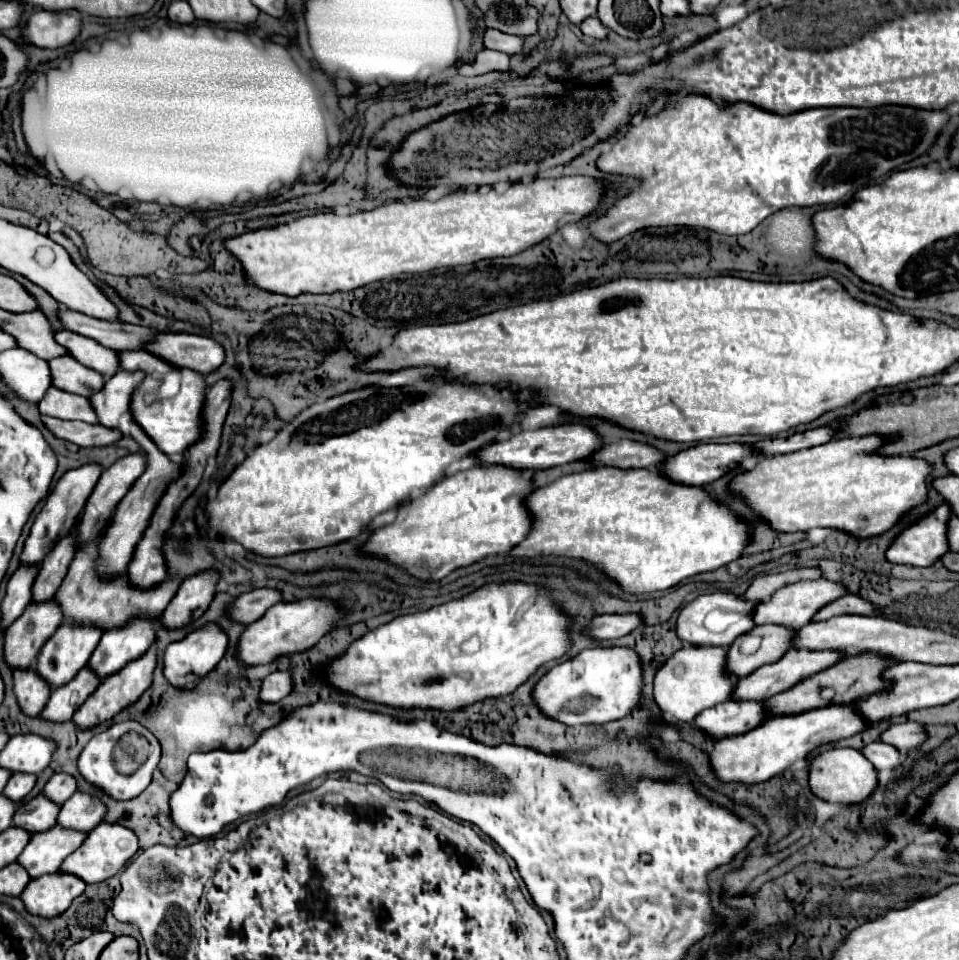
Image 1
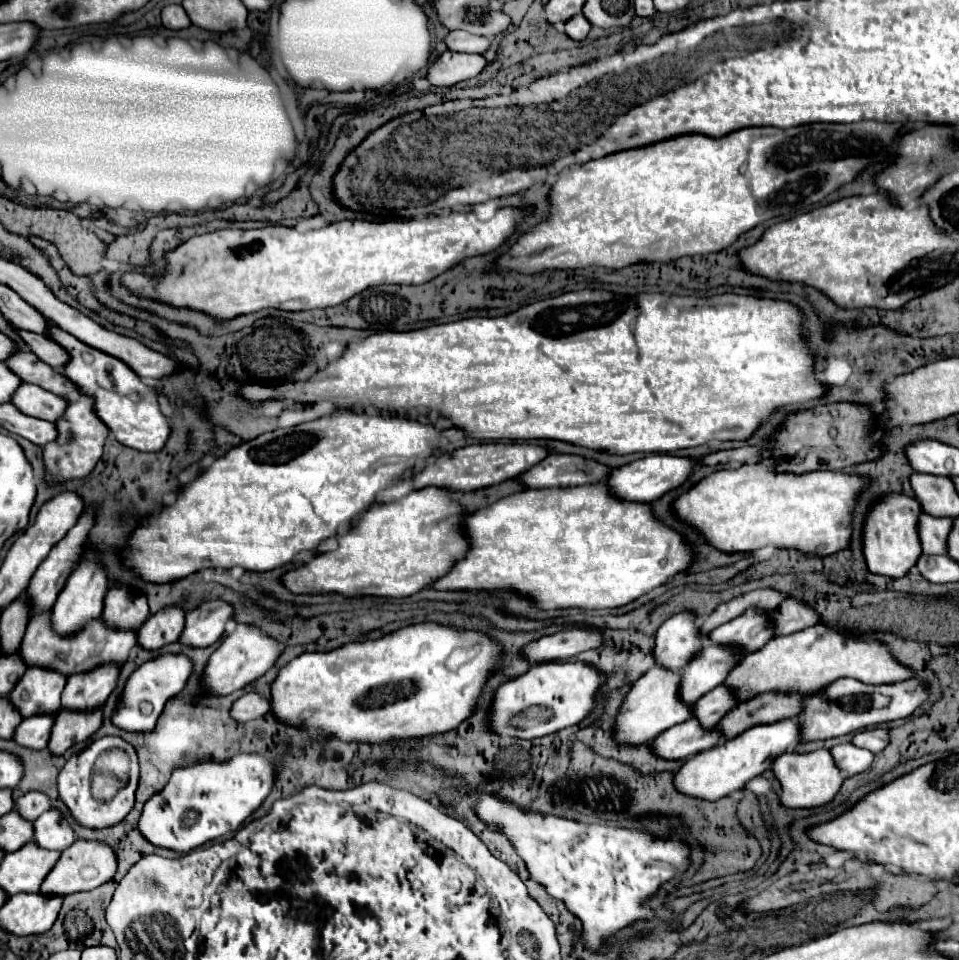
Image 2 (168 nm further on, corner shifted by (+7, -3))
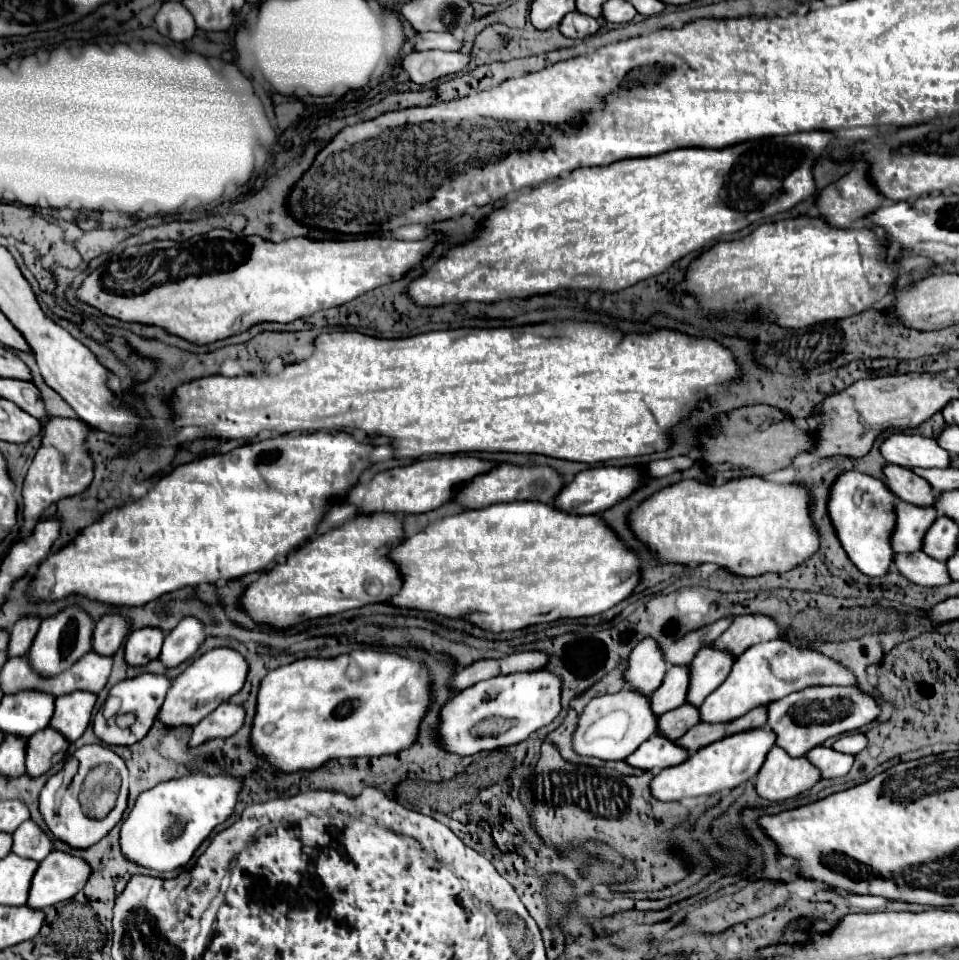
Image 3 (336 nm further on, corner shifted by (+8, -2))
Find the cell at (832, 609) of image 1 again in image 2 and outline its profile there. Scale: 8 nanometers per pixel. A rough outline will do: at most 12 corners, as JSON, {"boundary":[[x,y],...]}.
{"boundary":[[788,598],[772,612],[776,636],[822,618],[808,602]]}

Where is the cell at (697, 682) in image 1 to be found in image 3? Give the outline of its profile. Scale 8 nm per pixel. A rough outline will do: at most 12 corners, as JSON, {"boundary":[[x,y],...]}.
{"boundary":[[595,697],[573,751],[623,761],[657,733],[649,697]]}

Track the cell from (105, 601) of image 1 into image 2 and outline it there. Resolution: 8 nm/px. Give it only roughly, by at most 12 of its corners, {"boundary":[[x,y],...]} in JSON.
{"boundary":[[52,610],[34,614],[20,650],[30,666],[70,676],[102,660],[122,664],[136,628],[102,618],[72,636],[52,628]]}

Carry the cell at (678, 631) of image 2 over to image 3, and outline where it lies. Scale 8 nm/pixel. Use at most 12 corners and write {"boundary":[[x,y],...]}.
{"boundary":[[643,639],[629,655],[623,681],[649,697],[667,665],[655,639]]}

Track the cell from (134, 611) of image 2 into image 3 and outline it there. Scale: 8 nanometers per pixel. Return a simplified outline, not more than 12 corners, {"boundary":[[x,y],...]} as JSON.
{"boundary":[[121,615],[95,623],[93,651],[115,655],[127,633]]}

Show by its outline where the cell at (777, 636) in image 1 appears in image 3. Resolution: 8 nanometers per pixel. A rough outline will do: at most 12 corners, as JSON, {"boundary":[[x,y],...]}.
{"boundary":[[669,667],[649,697],[655,715],[685,703],[687,667]]}

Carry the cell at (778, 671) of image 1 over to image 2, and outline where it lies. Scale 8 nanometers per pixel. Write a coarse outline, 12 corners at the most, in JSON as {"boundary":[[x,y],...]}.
{"boundary":[[718,686],[694,702],[694,716],[714,728],[734,706],[736,694]]}

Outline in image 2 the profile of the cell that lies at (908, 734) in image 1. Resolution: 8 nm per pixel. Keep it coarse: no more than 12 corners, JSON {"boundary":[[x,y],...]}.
{"boundary":[[888,728],[858,732],[852,744],[878,754],[890,744]]}

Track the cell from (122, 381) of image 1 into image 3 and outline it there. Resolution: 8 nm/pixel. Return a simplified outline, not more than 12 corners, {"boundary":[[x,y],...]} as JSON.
{"boundary":[[77,419],[47,423],[23,485],[23,525],[79,495],[94,477]]}

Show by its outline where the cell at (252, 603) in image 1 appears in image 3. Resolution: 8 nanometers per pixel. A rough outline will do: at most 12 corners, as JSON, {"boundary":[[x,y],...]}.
{"boundary":[[183,619],[167,637],[159,655],[165,669],[195,655],[205,627]]}

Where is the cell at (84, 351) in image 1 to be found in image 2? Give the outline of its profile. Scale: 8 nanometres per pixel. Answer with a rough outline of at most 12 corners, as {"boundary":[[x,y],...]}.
{"boundary":[[20,330],[20,336],[38,358],[52,368],[72,360],[70,352],[48,336]]}

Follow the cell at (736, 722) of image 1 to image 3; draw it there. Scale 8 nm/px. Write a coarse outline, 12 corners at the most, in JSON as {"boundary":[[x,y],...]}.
{"boundary":[[653,735],[625,763],[651,771],[673,767],[687,751]]}

